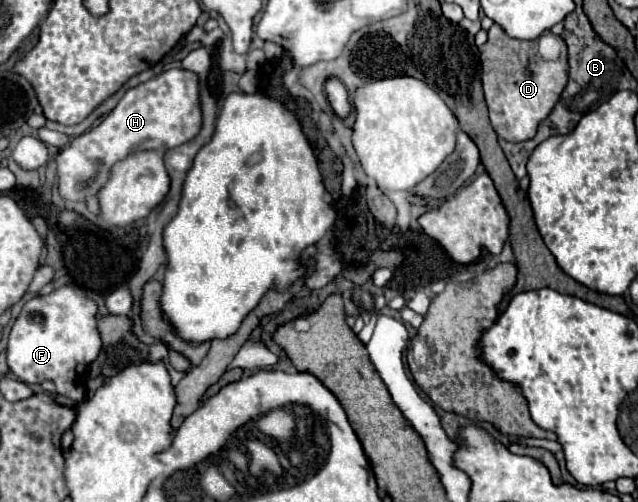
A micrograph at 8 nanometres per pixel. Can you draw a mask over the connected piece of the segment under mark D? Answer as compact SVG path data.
M493 24L489 28L489 40L479 48L479 56L483 68L481 82L489 106L489 118L497 136L509 142L523 142L533 138L539 122L547 118L567 84L565 54L561 54L559 60L545 62L537 54L537 40L527 42L511 38L499 24Z

